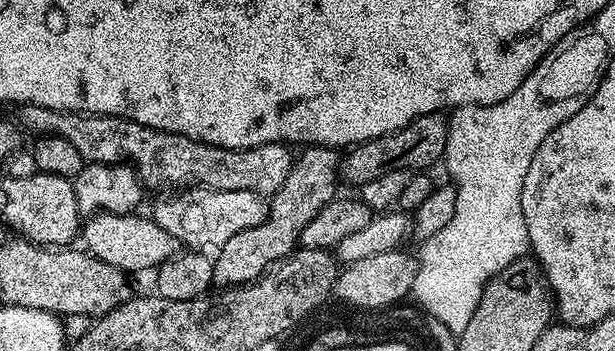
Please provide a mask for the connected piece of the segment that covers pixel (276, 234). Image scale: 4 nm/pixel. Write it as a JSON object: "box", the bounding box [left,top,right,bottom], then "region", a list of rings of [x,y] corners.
{"box":[213,146,340,285],"region":[[[317,146],[307,147],[303,152],[306,153],[295,159],[288,178],[284,178],[284,186],[269,197],[264,222],[260,222],[260,226],[252,226],[252,230],[240,230],[240,234],[228,238],[228,242],[217,249],[213,257],[215,285],[253,284],[271,264],[278,263],[299,247],[304,226],[308,226],[308,222],[312,222],[328,202],[336,199],[337,192],[334,191],[340,185],[339,153],[333,148]]]}

